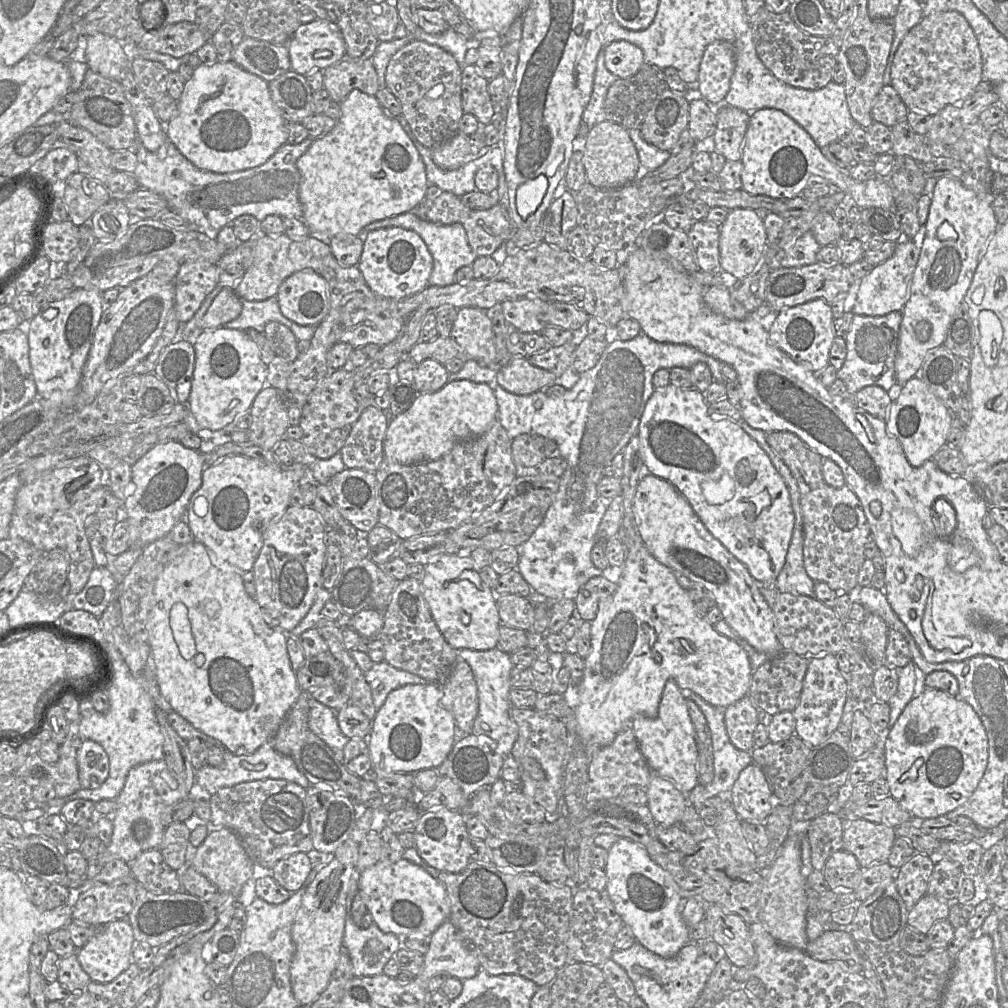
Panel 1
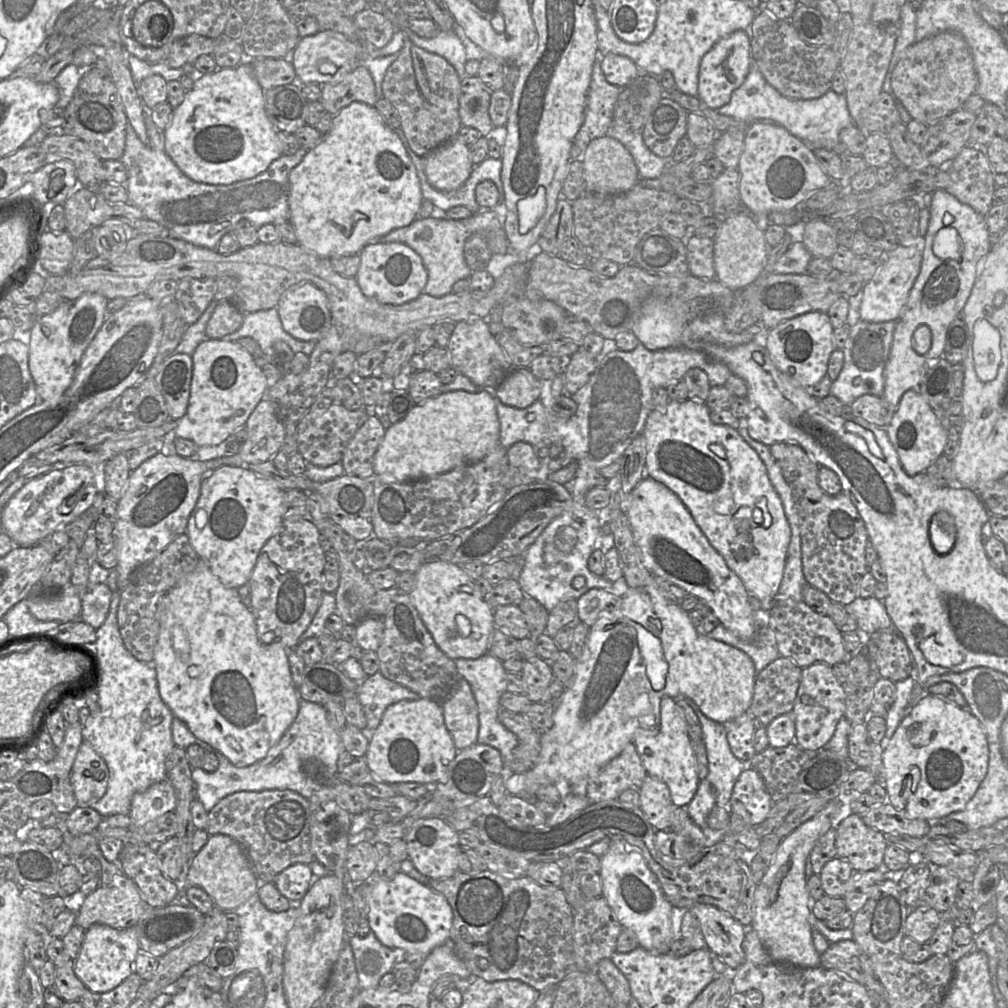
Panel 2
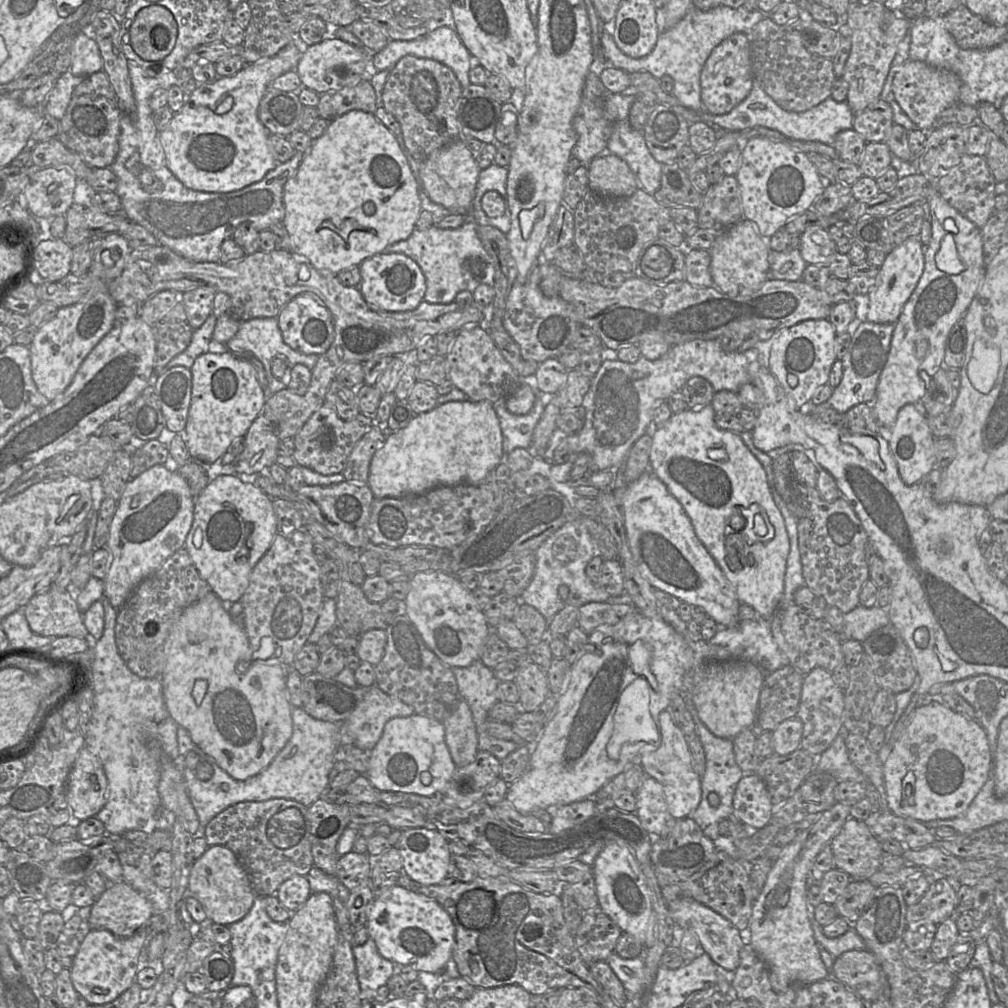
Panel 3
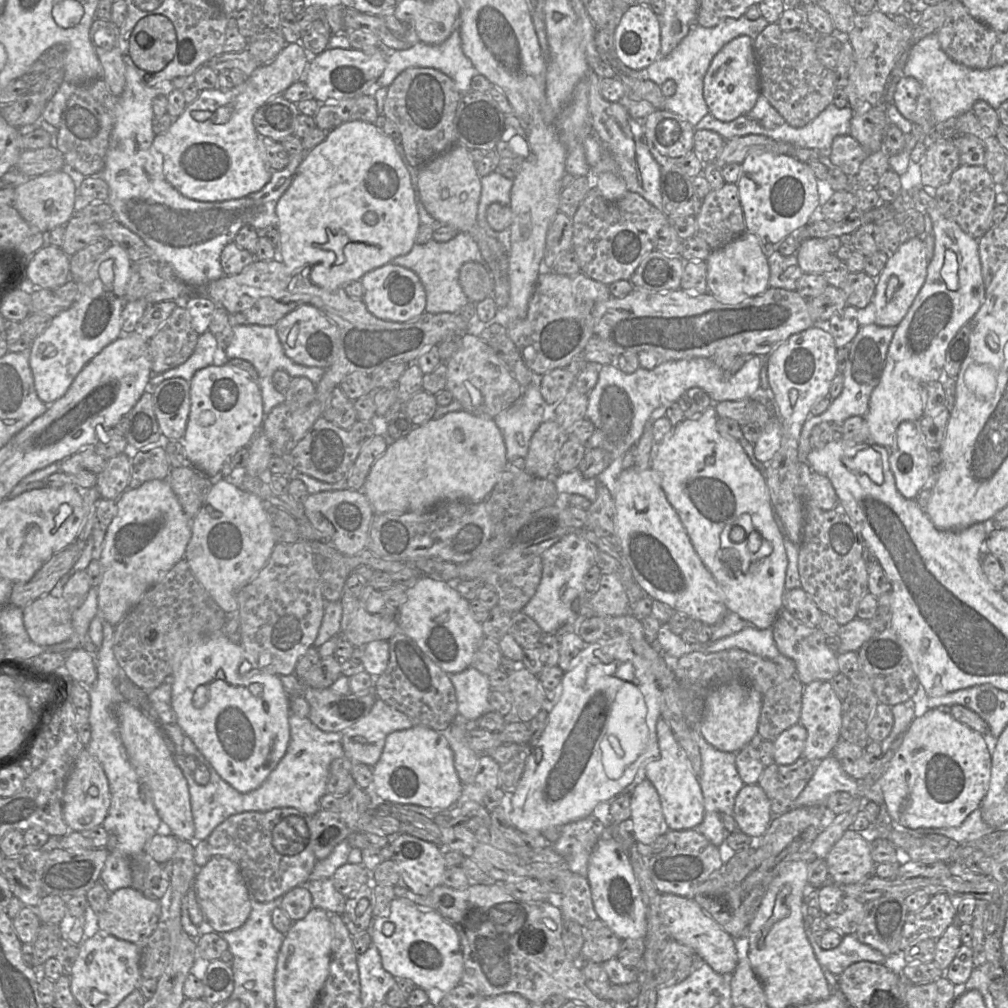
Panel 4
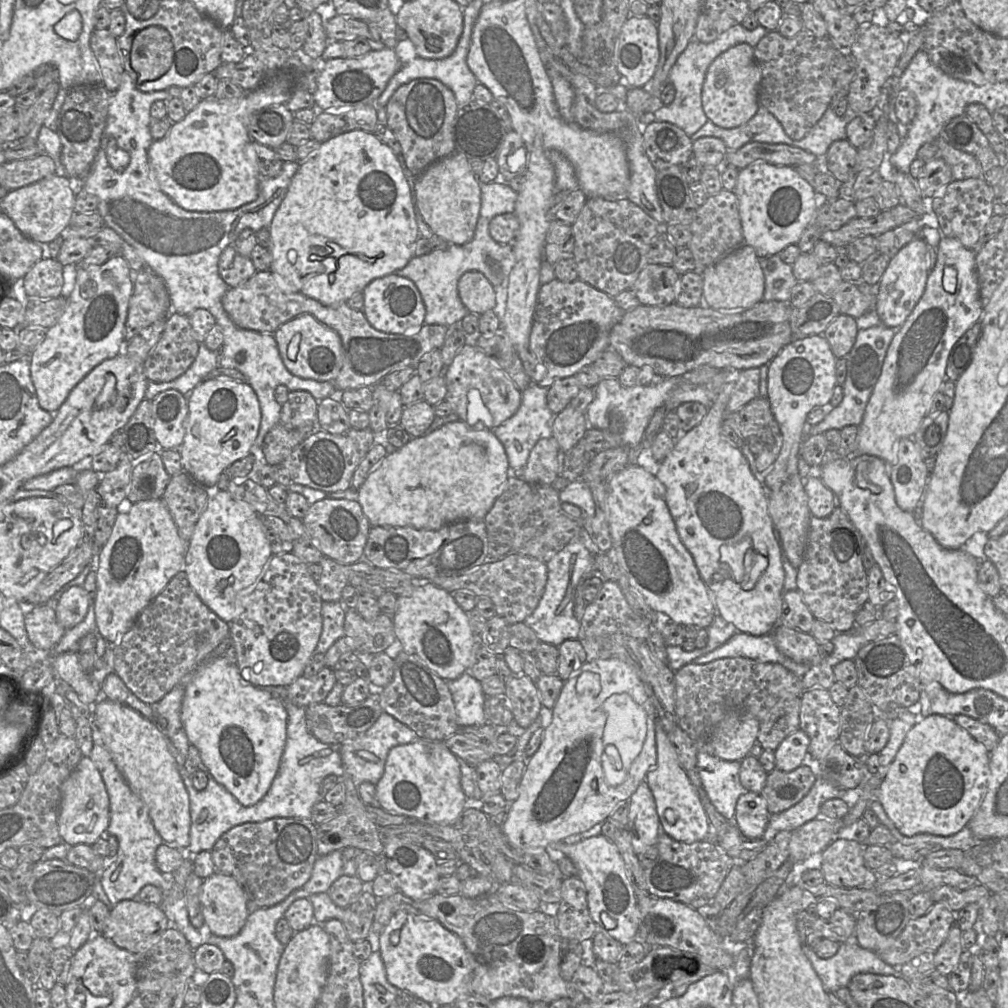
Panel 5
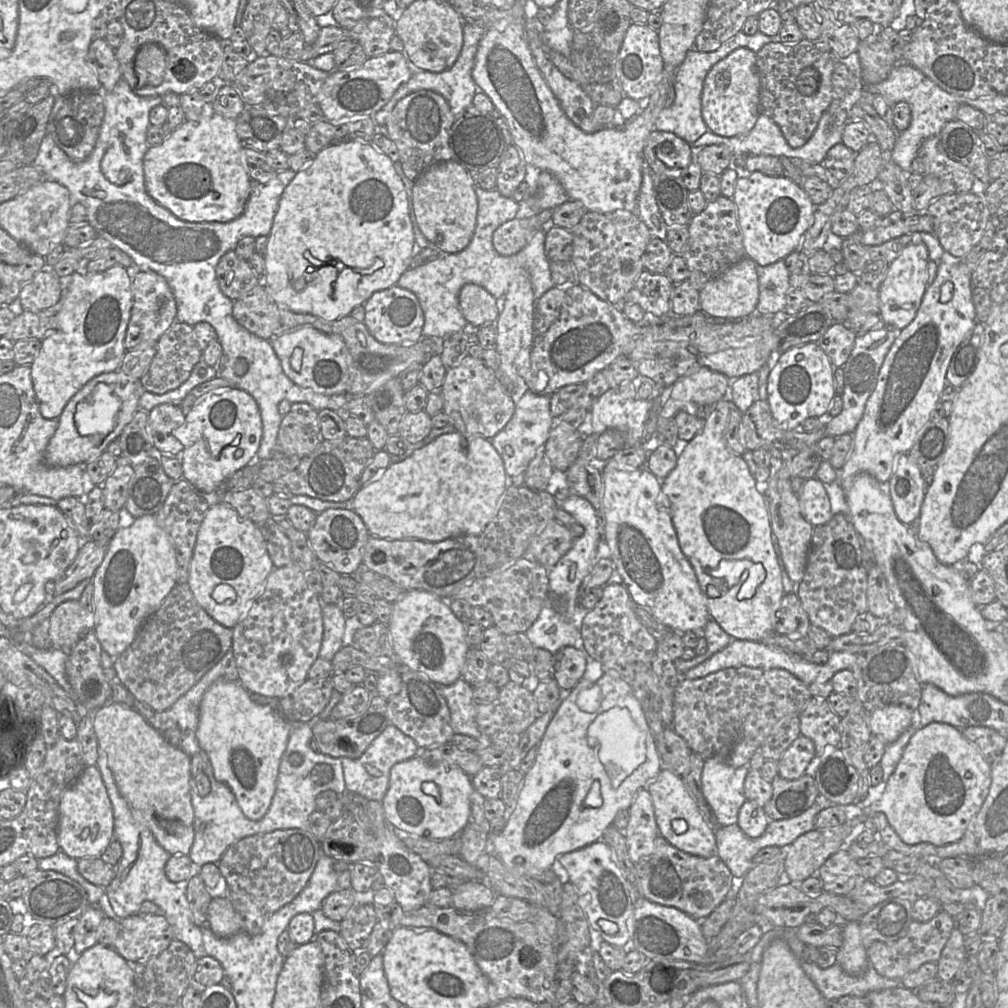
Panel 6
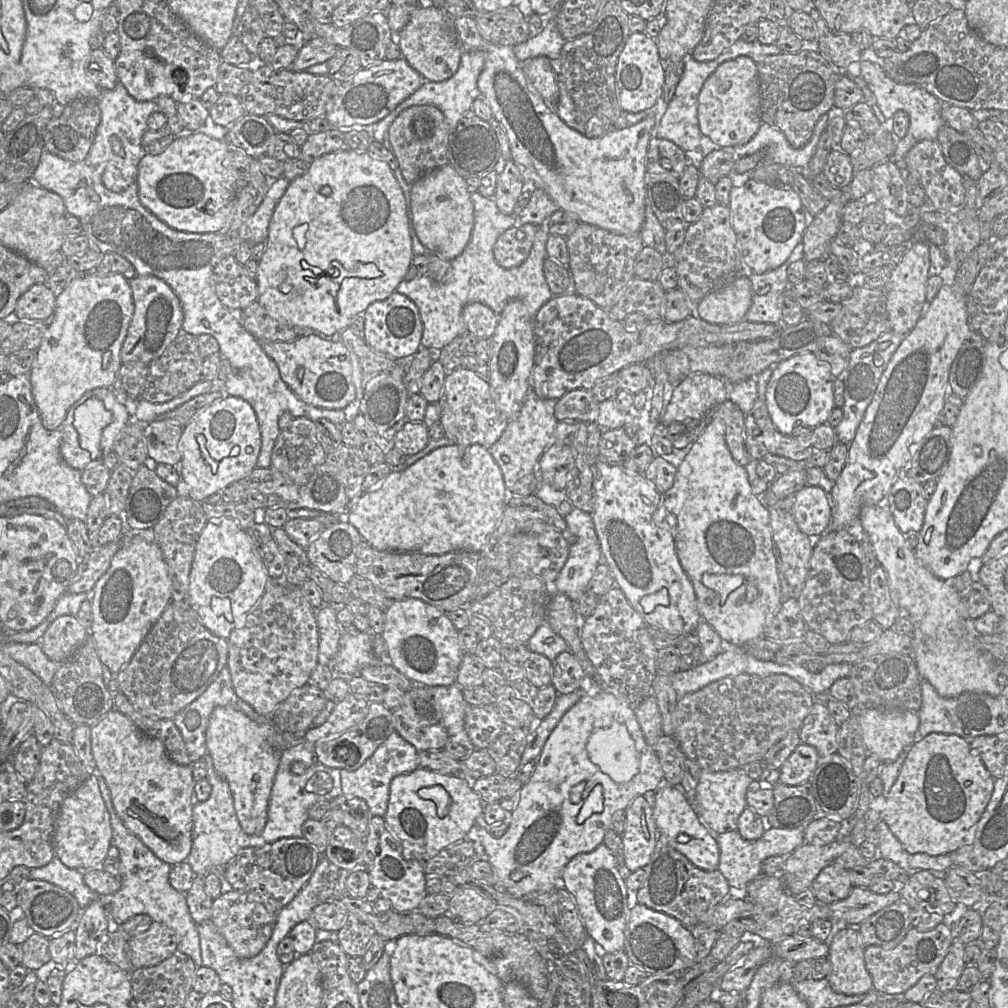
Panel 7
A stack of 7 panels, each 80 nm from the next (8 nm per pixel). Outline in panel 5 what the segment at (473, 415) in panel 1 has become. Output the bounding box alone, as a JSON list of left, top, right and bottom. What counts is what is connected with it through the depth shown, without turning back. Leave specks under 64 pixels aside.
[357,419,510,529]

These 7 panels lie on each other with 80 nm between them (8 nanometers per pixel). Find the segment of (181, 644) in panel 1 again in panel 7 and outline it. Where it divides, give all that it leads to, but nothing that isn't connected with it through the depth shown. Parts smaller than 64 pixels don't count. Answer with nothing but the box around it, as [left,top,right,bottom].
[207,706,282,835]

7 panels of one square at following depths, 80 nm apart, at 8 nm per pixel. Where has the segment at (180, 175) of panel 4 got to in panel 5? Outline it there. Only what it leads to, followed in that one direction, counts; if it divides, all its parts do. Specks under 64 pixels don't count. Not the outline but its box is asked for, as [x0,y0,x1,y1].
[148,72,293,212]

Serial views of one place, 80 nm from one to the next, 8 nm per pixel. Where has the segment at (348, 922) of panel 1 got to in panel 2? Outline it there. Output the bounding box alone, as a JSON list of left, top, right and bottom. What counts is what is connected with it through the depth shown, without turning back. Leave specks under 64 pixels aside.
[349,931,395,991]

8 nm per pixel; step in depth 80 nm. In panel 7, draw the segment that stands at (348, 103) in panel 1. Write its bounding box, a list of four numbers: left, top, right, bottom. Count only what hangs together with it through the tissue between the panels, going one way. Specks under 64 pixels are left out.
[258,151,413,338]

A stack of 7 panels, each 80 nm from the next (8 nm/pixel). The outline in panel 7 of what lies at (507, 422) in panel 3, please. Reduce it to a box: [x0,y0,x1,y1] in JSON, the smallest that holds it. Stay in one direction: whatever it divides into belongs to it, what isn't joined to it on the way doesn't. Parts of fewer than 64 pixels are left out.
[489,390,558,493]

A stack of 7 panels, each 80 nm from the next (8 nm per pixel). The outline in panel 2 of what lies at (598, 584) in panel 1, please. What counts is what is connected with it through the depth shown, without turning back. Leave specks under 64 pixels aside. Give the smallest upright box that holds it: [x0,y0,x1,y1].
[577,588,622,628]

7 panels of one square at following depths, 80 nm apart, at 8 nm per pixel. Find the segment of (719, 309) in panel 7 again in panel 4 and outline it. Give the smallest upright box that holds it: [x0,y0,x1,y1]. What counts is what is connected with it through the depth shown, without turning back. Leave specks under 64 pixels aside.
[706,231,769,304]

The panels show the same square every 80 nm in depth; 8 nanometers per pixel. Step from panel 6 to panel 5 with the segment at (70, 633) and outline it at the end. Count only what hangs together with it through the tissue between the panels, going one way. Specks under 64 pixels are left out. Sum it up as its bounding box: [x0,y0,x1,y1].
[55,586,92,630]

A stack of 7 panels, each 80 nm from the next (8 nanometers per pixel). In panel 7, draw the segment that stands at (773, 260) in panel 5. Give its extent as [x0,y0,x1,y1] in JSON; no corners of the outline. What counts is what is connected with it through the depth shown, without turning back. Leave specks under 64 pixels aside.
[743,261,790,324]

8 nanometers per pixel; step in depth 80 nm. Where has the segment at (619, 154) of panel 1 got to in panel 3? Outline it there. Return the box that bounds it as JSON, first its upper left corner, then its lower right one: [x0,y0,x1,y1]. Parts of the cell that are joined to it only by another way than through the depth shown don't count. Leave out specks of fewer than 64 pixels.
[587,151,637,197]

